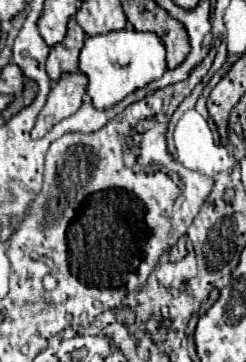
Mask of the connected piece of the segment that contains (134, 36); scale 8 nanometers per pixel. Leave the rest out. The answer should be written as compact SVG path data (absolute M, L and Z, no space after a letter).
M121 29L99 33L85 39L85 45L79 53L79 71L89 77L87 95L91 97L97 109L107 109L113 103L119 103L135 89L145 87L153 79L159 79L167 71L165 63L165 45L151 31Z

